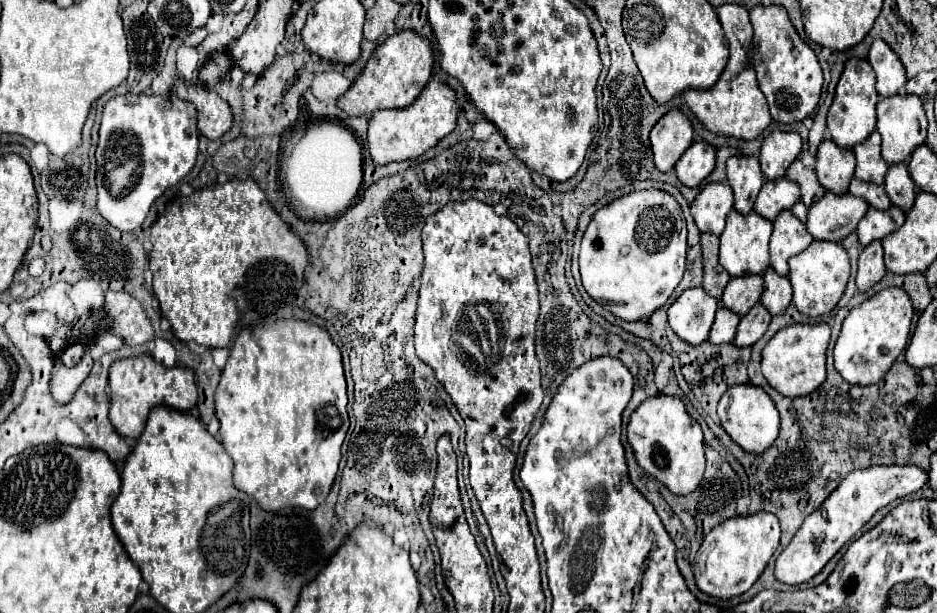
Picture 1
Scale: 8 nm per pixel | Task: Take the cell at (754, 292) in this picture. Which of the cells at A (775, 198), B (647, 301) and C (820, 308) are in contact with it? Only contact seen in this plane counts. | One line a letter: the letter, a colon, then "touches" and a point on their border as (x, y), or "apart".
A: apart
B: apart
C: apart

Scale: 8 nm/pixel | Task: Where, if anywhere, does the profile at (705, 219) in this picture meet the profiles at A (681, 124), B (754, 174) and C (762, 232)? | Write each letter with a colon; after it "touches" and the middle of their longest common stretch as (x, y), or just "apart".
A: apart
B: touches (733, 193)
C: touches (725, 221)

